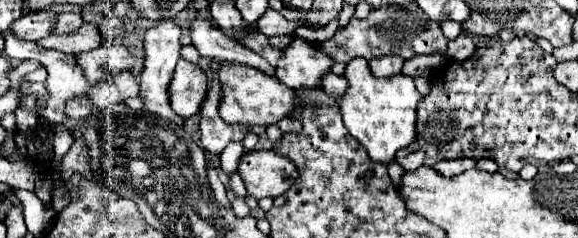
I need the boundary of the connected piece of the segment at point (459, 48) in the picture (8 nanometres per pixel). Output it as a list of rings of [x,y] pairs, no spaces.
[[[458,36],[456,40],[452,40],[452,42],[448,42],[448,58],[450,60],[454,60],[454,62],[466,62],[466,60],[472,60],[474,58],[474,54],[476,54],[476,50],[478,50],[478,46],[476,46],[476,40],[472,42],[474,38],[470,38],[470,36]]]

